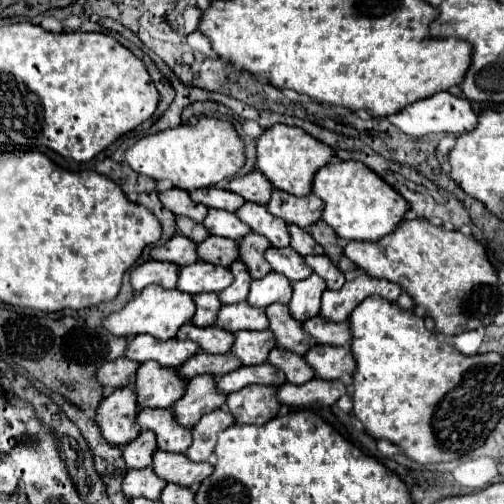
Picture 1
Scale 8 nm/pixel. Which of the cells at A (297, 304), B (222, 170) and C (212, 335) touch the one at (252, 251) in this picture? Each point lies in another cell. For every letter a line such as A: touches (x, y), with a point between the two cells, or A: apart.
A: apart
B: apart
C: apart

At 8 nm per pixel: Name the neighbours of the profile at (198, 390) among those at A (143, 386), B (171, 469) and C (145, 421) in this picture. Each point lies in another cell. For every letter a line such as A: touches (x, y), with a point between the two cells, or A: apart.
A: touches (180, 396)
B: apart
C: touches (177, 422)

